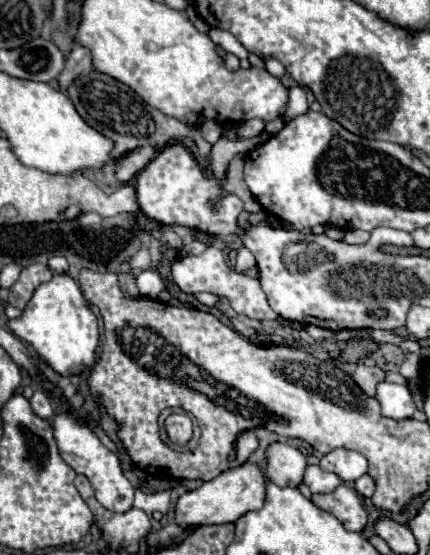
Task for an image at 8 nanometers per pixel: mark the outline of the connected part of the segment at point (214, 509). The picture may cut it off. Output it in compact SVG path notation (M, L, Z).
M244 462L238 468L226 470L200 488L180 496L176 504L176 522L180 526L204 526L204 524L226 524L236 522L248 510L258 510L266 496L266 476L258 464Z

